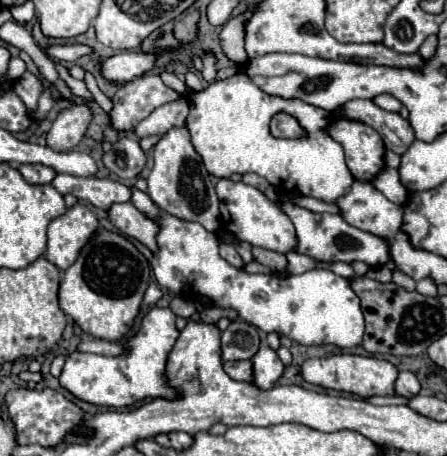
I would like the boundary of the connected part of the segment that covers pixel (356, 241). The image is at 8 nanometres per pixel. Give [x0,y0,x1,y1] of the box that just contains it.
[279,202,389,266]

